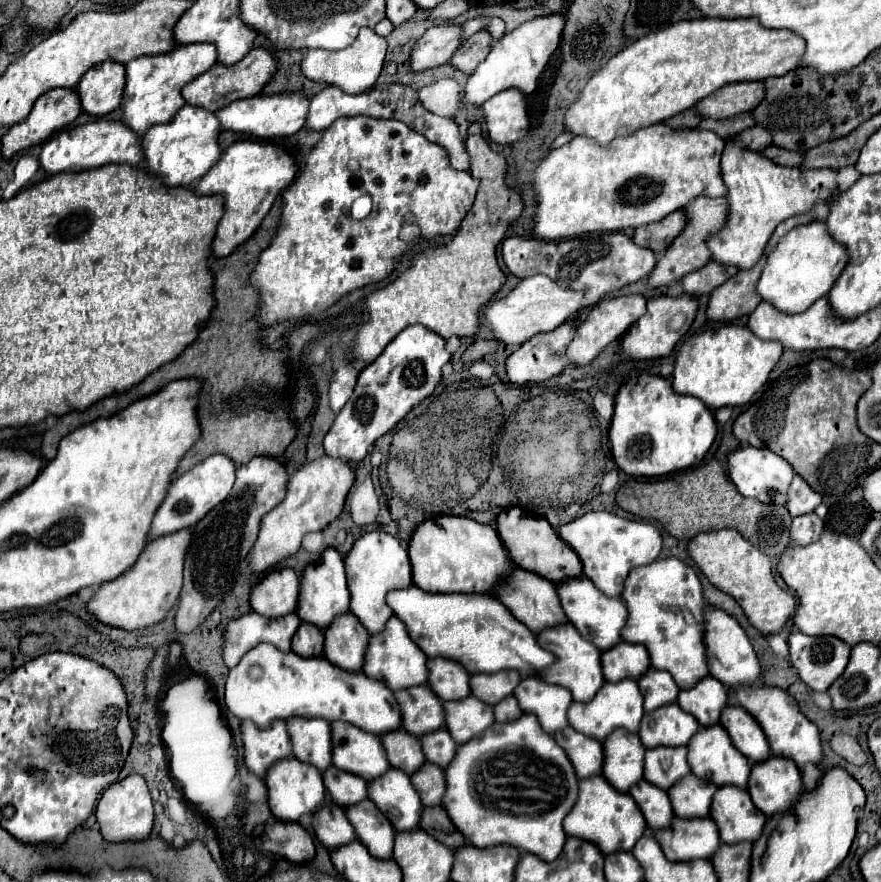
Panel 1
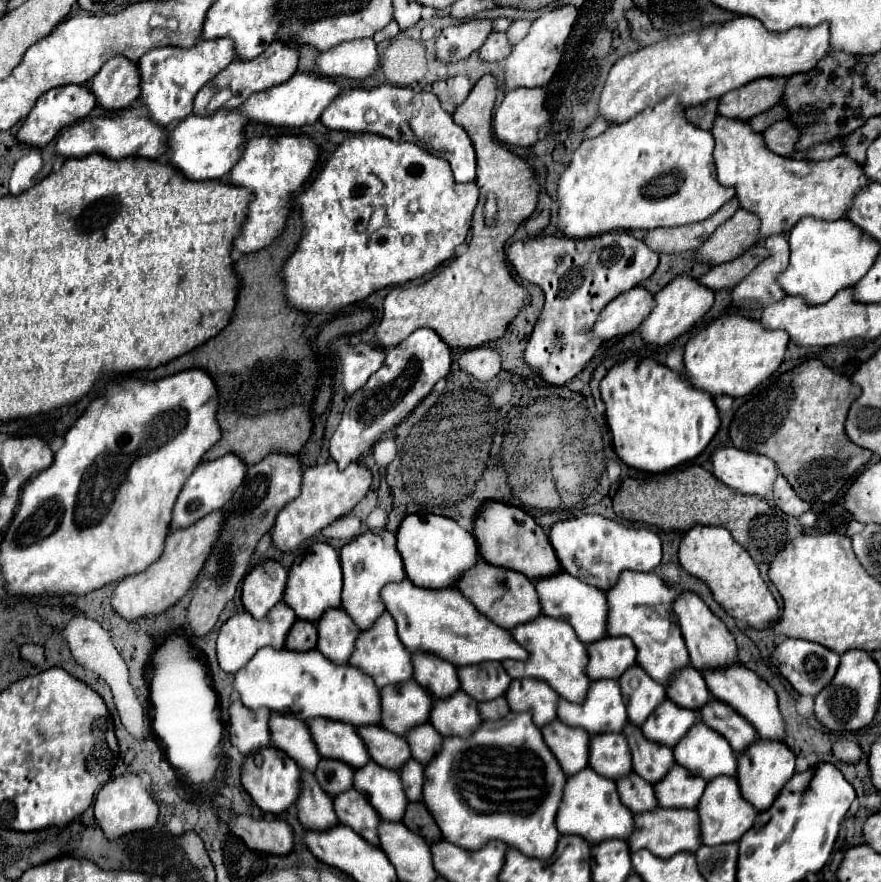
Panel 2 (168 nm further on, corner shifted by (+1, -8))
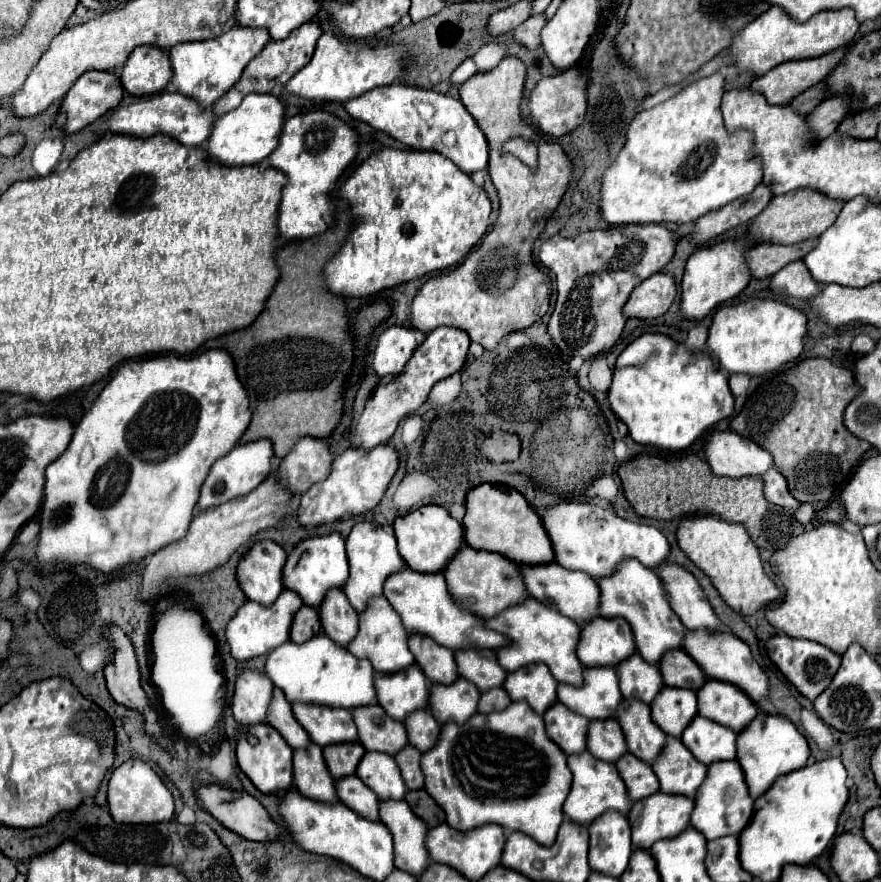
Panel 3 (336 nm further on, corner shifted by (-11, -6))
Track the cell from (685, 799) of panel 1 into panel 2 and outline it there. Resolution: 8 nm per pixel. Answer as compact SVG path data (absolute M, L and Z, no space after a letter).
M675 766L671 774L659 786L655 786L655 794L661 808L687 808L695 810L707 782L703 778L695 778L689 770L683 770L681 766Z

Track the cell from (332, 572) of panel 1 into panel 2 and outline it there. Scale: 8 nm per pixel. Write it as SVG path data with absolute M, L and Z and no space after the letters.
M313 544L309 554L303 558L303 562L295 564L289 570L289 584L287 584L287 598L285 604L289 604L299 620L317 622L327 610L341 608L341 562L339 554L329 544Z

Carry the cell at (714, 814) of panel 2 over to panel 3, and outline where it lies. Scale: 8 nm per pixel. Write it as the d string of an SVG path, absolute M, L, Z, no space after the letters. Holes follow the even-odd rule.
M723 760L715 762L707 770L707 780L699 786L699 792L695 794L695 808L691 812L691 826L699 830L707 840L715 840L719 836L739 836L739 832L747 826L747 822L753 816L753 798L747 792L747 784L743 778L743 772L735 760ZM731 788L735 794L729 804L725 804L723 796L725 790Z

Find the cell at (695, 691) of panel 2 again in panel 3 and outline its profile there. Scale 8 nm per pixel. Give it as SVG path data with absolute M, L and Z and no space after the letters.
M681 648L665 652L663 660L657 666L659 666L659 672L663 676L665 686L699 690L705 682L703 670Z

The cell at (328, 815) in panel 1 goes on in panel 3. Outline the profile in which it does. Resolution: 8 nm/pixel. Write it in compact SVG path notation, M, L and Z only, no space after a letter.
M309 744L307 748L299 748L293 754L293 782L295 788L319 802L333 802L335 796L335 780L327 772L323 750L319 744Z

